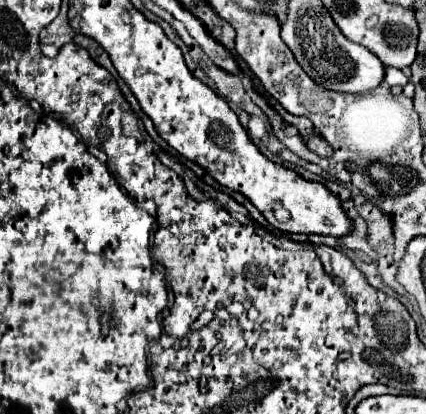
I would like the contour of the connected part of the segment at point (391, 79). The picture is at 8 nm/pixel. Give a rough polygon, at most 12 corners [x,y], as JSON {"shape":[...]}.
{"shape":[[386,67],[388,85],[404,87],[410,79],[400,69]]}

